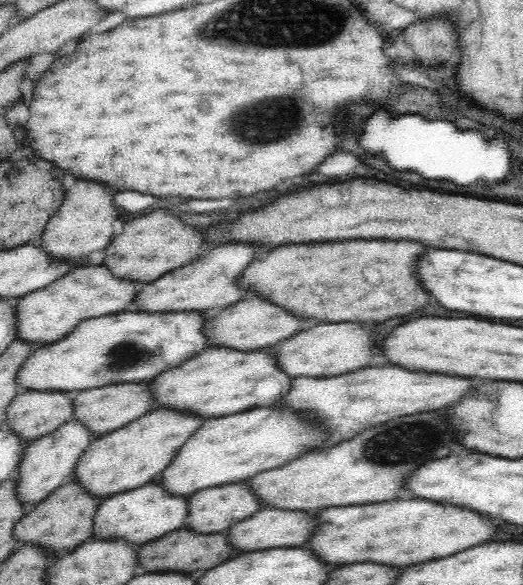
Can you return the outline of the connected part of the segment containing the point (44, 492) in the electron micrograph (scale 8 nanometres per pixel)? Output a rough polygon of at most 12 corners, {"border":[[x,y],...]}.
{"border":[[79,419],[30,442],[17,496],[37,505],[97,439]]}

